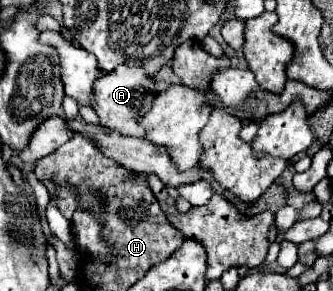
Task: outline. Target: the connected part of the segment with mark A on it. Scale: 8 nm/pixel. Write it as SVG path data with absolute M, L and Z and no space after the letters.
M122 64L122 68L116 68L110 74L102 74L94 82L92 108L98 114L100 124L104 128L126 132L128 136L142 136L142 126L138 124L138 116L142 116L142 112L150 110L150 104L154 102L154 96L156 96L154 88L156 88L156 82L152 78L148 78L142 72L142 68Z

